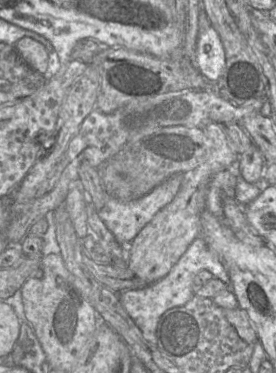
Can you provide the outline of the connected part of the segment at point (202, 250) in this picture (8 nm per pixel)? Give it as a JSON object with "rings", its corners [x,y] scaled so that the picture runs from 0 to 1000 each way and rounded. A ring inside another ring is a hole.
{"rings":[[[721,630],[685,657],[612,732],[587,748],[507,775],[457,777],[424,786],[431,788],[449,828],[536,917],[547,922],[565,922],[569,917],[565,885],[580,850],[623,826],[670,818],[699,796],[699,748],[728,724],[754,724],[775,745],[801,751],[822,764],[830,777],[841,777],[841,759],[812,708],[793,689],[757,668],[739,638]]]}

